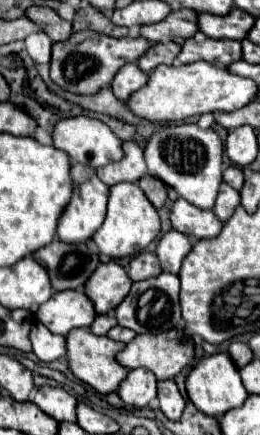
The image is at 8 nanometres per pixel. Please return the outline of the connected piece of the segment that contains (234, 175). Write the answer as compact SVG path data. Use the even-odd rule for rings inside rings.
M229 166L229 168L223 172L223 182L227 182L231 188L239 190L239 188L243 186L243 172L241 172L241 168Z

